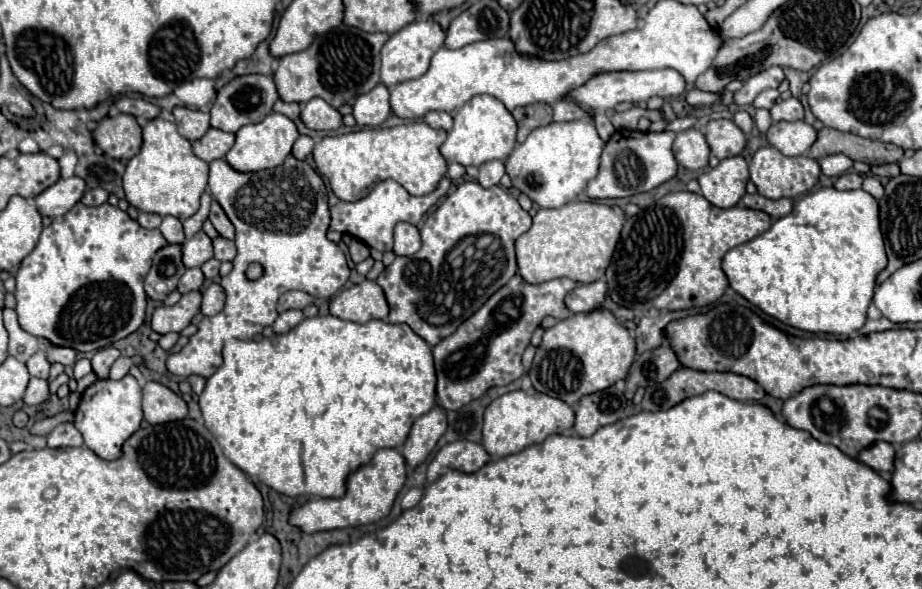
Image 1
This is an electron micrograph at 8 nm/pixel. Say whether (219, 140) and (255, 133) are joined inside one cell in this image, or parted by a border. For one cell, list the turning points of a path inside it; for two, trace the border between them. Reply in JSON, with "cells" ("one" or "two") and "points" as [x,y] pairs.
{"cells":"two","points":[[224,159],[224,156],[226,156],[226,154],[230,151],[230,148],[232,148],[232,146],[234,145],[235,133]]}

